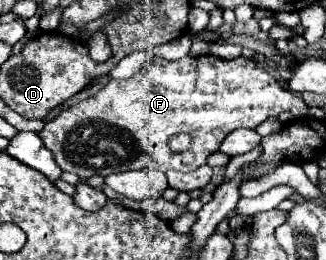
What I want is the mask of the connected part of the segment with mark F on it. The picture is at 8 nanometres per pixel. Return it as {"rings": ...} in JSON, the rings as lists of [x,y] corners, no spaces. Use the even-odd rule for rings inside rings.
{"rings":[[[187,55],[177,61],[151,57],[133,77],[109,81],[97,95],[73,105],[67,111],[61,111],[59,117],[45,123],[45,127],[39,131],[39,137],[53,153],[57,165],[63,171],[77,173],[81,179],[89,179],[93,175],[107,177],[111,173],[143,167],[159,171],[195,171],[197,167],[207,163],[209,155],[219,151],[219,145],[223,143],[223,137],[227,137],[227,133],[241,127],[255,129],[267,117],[277,117],[285,111],[291,111],[295,117],[305,117],[309,107],[305,105],[301,95],[285,91],[255,61],[249,61],[245,57],[227,61],[213,55]],[[181,133],[191,137],[191,147],[185,151],[173,151],[169,147],[169,139]]]}

